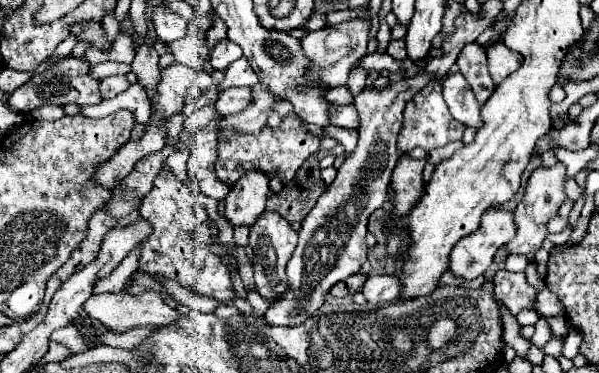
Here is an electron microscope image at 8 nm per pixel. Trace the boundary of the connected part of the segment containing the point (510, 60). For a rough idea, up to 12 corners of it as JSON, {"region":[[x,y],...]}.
{"region":[[502,42],[486,48],[494,84],[516,72],[522,56]]}

